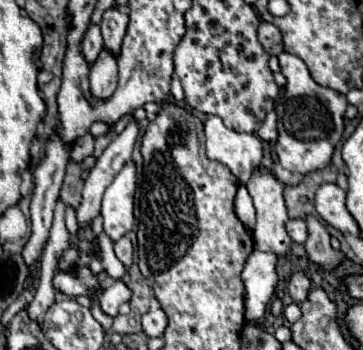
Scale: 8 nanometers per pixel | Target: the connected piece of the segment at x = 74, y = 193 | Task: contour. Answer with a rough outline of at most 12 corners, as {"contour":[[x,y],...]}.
{"contour":[[95,156],[81,162],[69,162],[61,200],[65,206],[77,208],[83,190],[81,174],[91,170]]}

